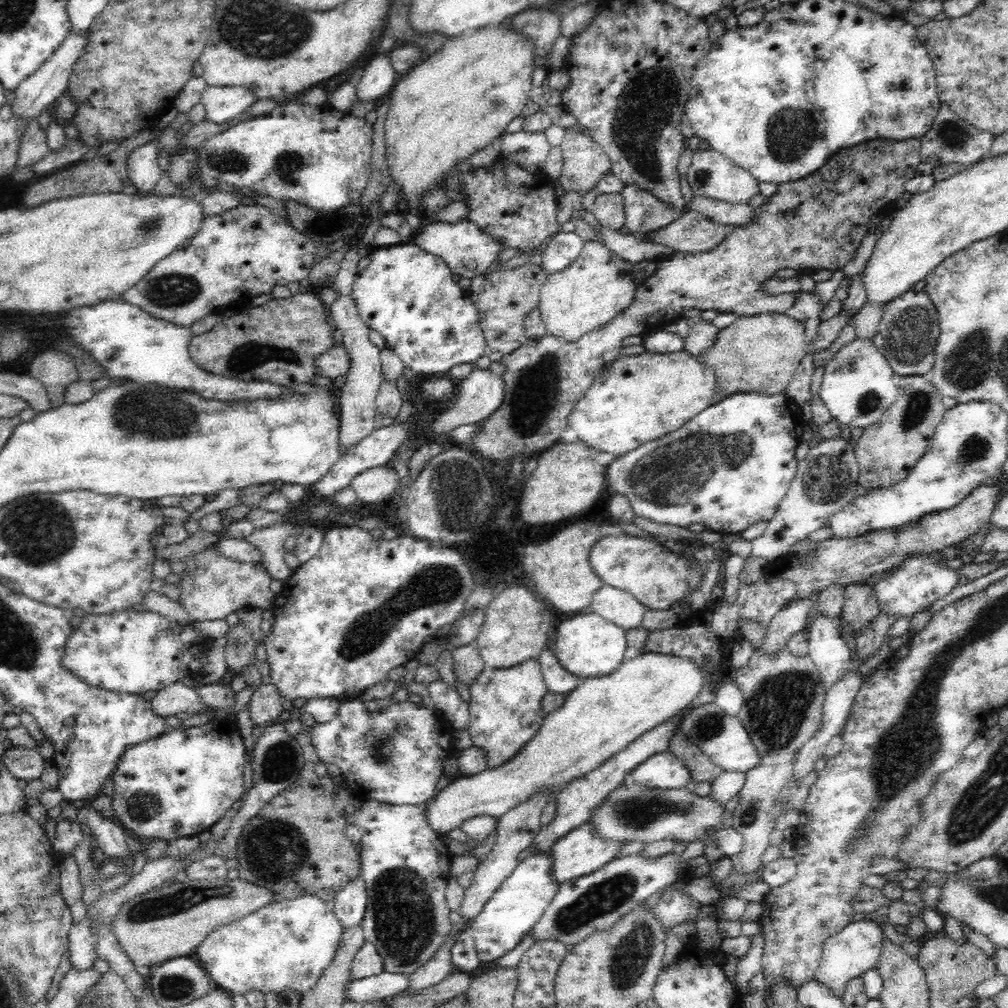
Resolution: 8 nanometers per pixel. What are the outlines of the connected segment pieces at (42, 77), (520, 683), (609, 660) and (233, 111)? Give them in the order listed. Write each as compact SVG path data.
M69 32L64 42L52 52L52 56L36 70L36 72L20 82L20 86L14 90L14 113L16 117L24 117L26 122L34 121L35 118L45 109L49 108L57 98L64 94L67 88L68 77L72 72L75 62L79 59L78 55L84 52L87 45L87 34L89 32Z
M537 659L507 669L484 668L469 690L471 720L468 731L473 746L485 751L488 770L492 770L510 762L537 734L546 716L542 711L542 700L549 691Z
M596 613L576 614L557 626L553 644L558 663L569 673L579 678L602 677L620 666L627 647L626 630Z
M241 86L206 87L200 98L204 104L205 120L226 123L250 108L257 101L252 89Z

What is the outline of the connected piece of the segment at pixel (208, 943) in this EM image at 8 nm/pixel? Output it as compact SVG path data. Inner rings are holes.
M304 895L292 900L283 899L280 902L272 902L259 908L256 912L245 916L244 918L236 919L234 922L228 922L222 926L216 927L216 930L212 930L210 934L202 942L200 946L196 947L194 952L194 958L198 961L203 968L206 970L208 976L212 978L215 986L224 989L231 996L234 995L245 995L248 991L259 990L260 992L266 994L267 992L281 993L283 990L292 989L296 993L300 993L300 998L303 994L315 986L316 981L319 979L320 974L324 973L324 970L330 966L330 962L333 960L334 954L336 954L336 949L339 947L340 939L342 938L342 933L344 932L344 927L340 924L338 918L333 911L333 901L326 901L318 898L317 896Z

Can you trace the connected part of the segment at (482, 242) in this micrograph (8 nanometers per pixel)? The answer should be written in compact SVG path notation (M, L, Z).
M465 219L454 223L438 222L424 226L420 234L414 238L414 245L428 254L442 258L454 277L469 279L483 274L494 262L496 256L504 250L496 239L492 239L492 236L480 230L480 226Z

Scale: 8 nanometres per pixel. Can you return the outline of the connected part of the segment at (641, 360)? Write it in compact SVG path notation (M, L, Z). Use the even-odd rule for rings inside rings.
M685 349L664 354L644 352L620 356L612 367L589 386L586 394L574 405L567 423L576 431L580 441L619 457L630 450L636 450L646 442L662 438L672 430L678 430L680 426L684 426L684 422L700 414L700 410L712 406L716 387L716 373L709 366L698 362L697 357L693 357Z

